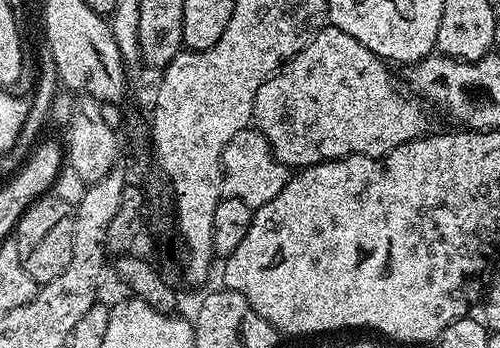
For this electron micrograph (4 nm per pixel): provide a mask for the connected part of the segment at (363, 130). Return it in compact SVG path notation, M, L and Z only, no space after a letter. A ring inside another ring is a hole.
M323 27L297 55L265 81L260 91L256 91L253 128L262 133L275 159L294 171L352 155L387 157L396 147L427 132L427 106L417 96L401 93L389 69L387 62L368 51L364 43L352 39L352 35L344 35L344 31L333 27Z

